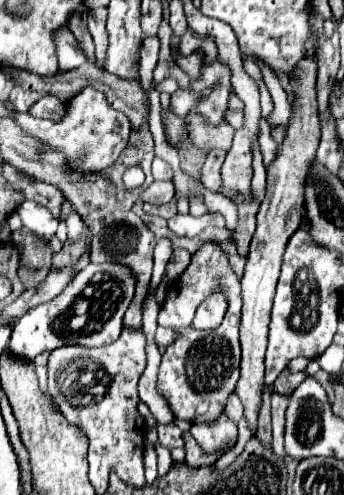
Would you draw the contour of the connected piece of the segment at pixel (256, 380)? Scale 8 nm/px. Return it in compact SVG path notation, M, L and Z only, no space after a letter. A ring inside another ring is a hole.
M308 53L298 67L292 71L290 83L286 85L286 93L292 97L292 115L286 127L284 141L276 149L276 157L268 169L268 193L258 211L256 233L250 243L248 263L242 277L242 327L240 327L240 345L242 345L242 365L240 365L240 381L236 385L236 393L244 405L244 417L248 419L250 429L256 429L262 389L264 389L264 353L268 343L268 323L270 309L276 291L276 281L282 265L284 245L288 237L300 227L300 213L304 213L304 177L308 173L308 165L316 157L316 149L320 143L320 125L318 125L318 105L316 105L316 57Z

